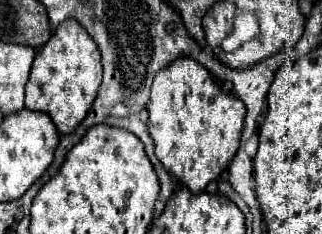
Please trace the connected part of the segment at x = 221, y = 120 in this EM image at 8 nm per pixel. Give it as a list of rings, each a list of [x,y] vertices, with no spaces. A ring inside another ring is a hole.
[[[178,57],[154,77],[148,113],[156,157],[184,187],[200,193],[236,155],[246,107],[240,99],[224,93],[204,65],[188,57]]]

